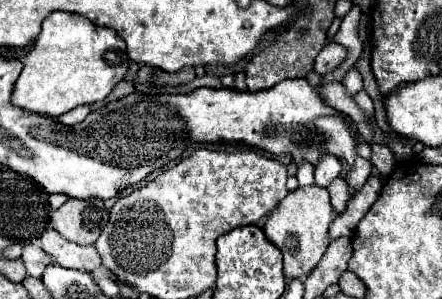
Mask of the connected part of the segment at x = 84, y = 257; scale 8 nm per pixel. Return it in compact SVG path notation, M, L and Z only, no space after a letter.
M47 228L39 238L43 250L53 258L53 262L75 268L75 270L95 270L101 266L101 258L93 246L79 246L65 240L53 228Z

